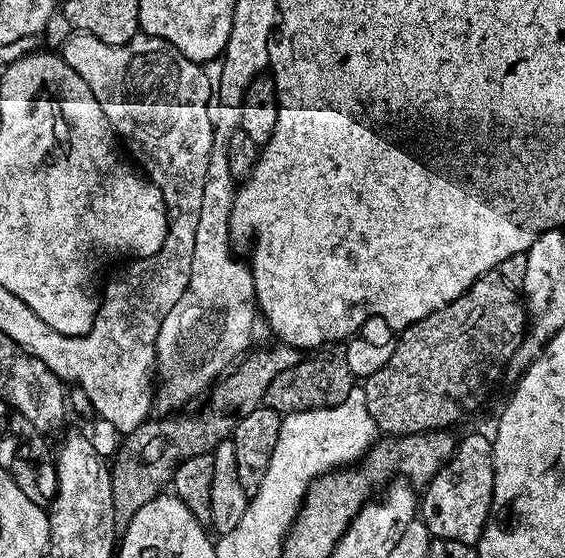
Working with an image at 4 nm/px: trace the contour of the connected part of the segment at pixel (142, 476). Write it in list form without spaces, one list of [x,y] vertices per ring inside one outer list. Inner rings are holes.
[[[279,341],[273,342],[267,347],[255,348],[251,353],[245,354],[211,388],[210,394],[207,396],[208,404],[201,411],[192,411],[189,415],[168,413],[163,417],[158,417],[162,419],[152,417],[138,429],[127,432],[123,436],[124,444],[121,445],[116,460],[111,460],[110,463],[112,492],[114,493],[114,521],[117,528],[128,527],[134,513],[138,513],[138,509],[142,509],[142,505],[154,501],[157,495],[171,484],[174,473],[182,461],[186,461],[190,457],[211,455],[218,445],[222,445],[224,439],[231,439],[232,430],[238,425],[238,421],[242,421],[242,417],[246,417],[246,413],[254,413],[254,409],[262,406],[266,397],[266,389],[270,389],[270,381],[274,381],[274,377],[278,377],[278,373],[282,373],[282,369],[294,369],[294,365],[301,363],[304,358],[306,358],[305,352],[301,351],[299,347],[291,347]]]

